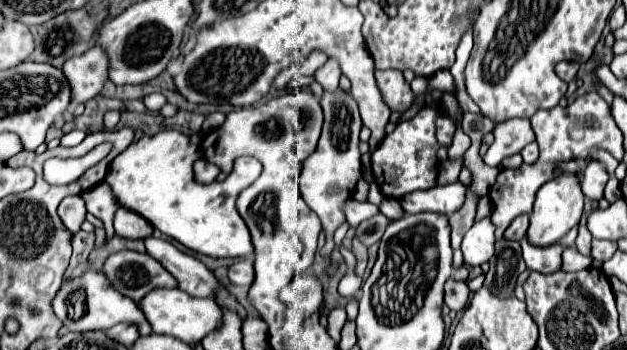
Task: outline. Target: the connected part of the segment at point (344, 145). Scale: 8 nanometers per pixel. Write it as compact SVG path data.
M337 89L335 93L325 93L321 97L321 107L325 113L323 133L319 139L319 145L315 153L309 155L305 161L303 173L299 177L299 191L305 199L305 203L319 215L323 223L323 231L327 241L333 239L333 233L339 225L345 223L345 203L351 199L355 185L365 179L367 183L373 181L371 173L363 169L361 163L361 151L359 151L359 131L361 131L361 117L355 99Z

